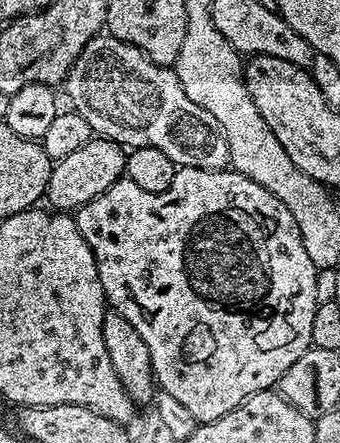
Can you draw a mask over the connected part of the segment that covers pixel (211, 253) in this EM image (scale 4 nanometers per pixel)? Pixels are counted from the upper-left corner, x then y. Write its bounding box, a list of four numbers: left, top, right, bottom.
[76,167,320,423]

